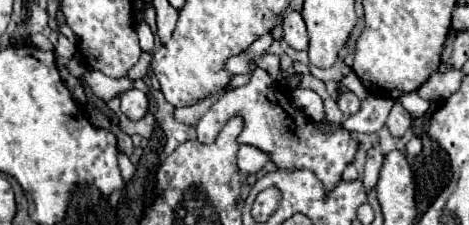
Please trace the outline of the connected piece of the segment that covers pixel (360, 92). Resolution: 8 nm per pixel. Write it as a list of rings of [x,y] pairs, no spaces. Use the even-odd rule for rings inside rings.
[[[349,72],[347,76],[343,76],[341,78],[341,86],[345,86],[347,90],[351,90],[357,98],[367,98],[369,96],[369,90],[363,86],[363,82],[357,78],[357,74],[355,72]]]

